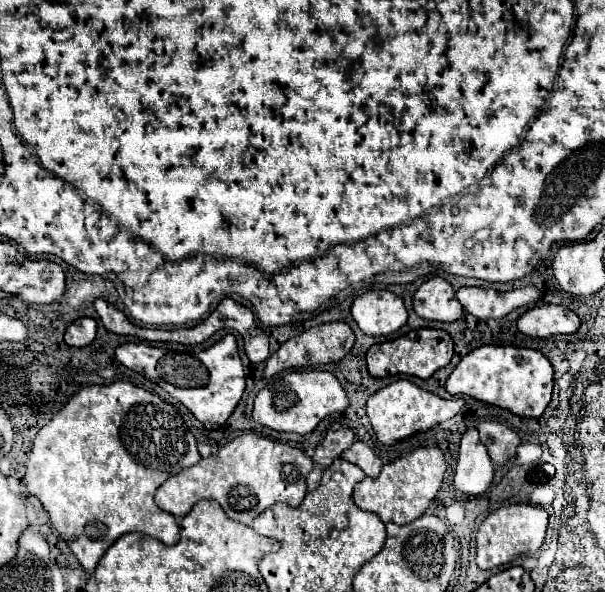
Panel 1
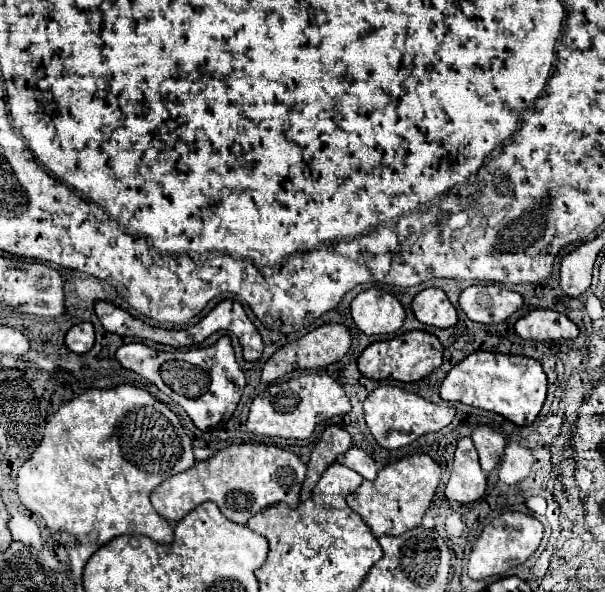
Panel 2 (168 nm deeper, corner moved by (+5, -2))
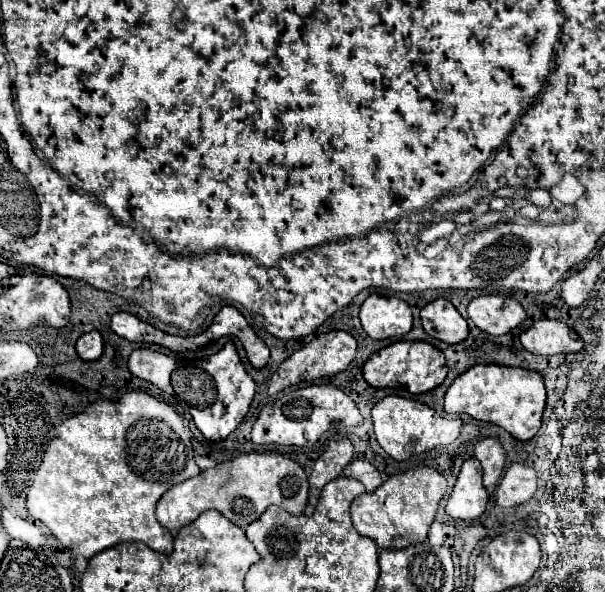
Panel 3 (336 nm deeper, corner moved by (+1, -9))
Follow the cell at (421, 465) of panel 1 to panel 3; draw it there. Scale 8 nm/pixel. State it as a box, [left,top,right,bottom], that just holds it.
[350,465,448,549]

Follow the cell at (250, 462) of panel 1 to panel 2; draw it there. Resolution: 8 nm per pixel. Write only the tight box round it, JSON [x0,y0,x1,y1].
[150,444,306,524]

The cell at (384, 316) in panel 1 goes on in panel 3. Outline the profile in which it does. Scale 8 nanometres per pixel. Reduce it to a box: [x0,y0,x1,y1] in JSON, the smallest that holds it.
[360,293,412,339]

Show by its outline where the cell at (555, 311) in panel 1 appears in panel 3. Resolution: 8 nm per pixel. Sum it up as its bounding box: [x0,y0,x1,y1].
[520,319,584,355]

